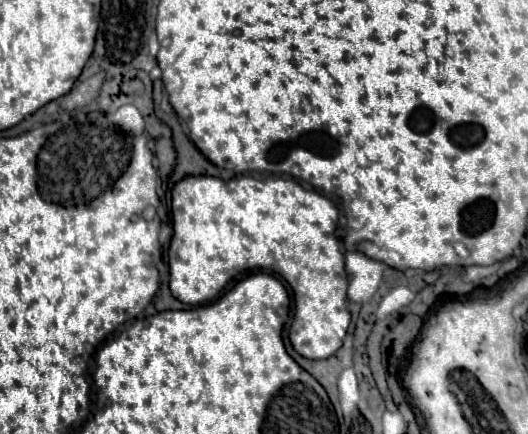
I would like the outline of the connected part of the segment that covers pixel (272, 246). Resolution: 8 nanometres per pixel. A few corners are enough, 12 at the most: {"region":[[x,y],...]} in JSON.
{"region":[[184,177],[170,291],[218,299],[246,271],[292,289],[292,347],[350,323],[338,209],[292,179]]}

